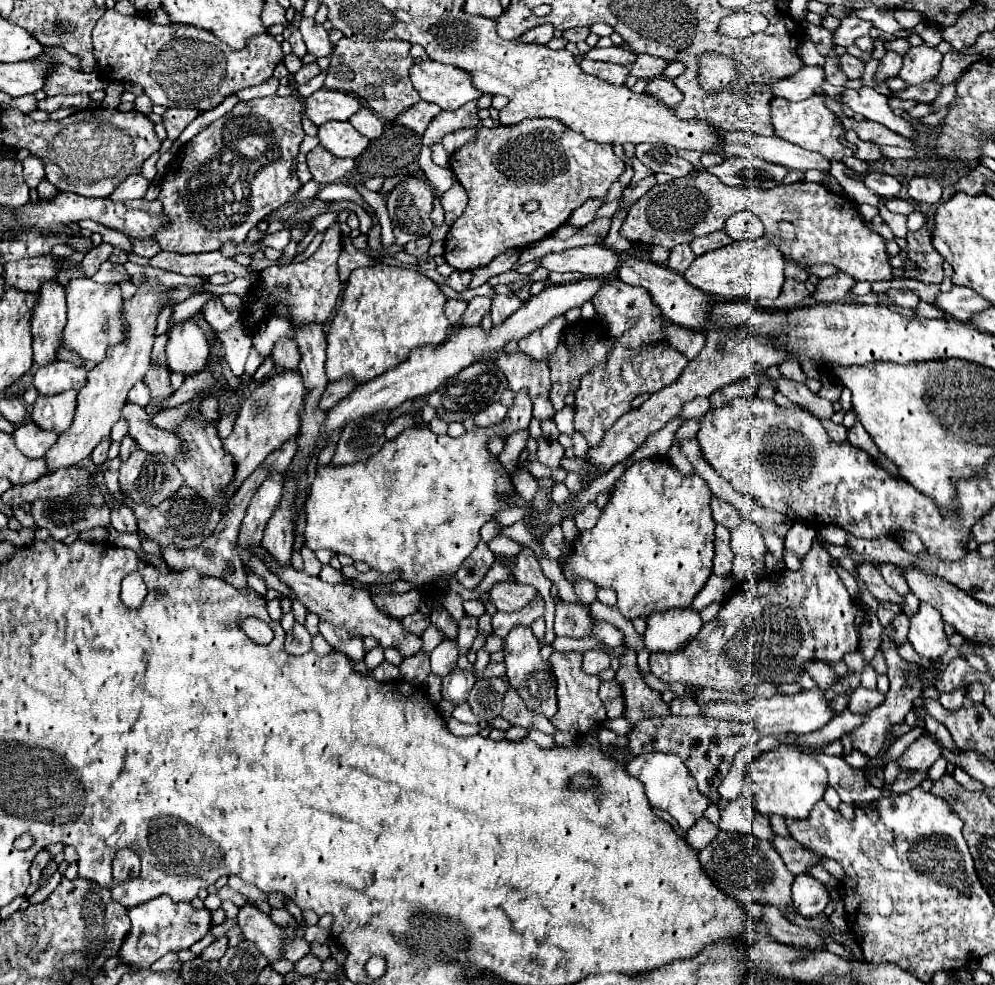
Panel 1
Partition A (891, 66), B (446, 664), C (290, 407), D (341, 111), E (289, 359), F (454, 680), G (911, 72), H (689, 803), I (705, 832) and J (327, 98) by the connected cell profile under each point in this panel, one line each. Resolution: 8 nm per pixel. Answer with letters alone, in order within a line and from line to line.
A
B
C
D J
E
F
G
H
I

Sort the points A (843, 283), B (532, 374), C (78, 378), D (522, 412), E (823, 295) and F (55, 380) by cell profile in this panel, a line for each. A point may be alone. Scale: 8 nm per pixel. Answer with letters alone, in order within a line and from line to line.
A E
B
C F
D

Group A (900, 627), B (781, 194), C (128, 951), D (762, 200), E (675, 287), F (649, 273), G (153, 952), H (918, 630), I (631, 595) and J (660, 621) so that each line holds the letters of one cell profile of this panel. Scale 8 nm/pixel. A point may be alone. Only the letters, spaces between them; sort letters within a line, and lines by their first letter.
A
B D
C G
E F
H
I
J

